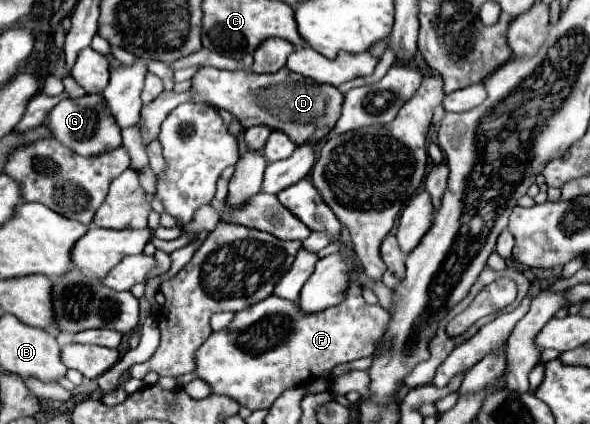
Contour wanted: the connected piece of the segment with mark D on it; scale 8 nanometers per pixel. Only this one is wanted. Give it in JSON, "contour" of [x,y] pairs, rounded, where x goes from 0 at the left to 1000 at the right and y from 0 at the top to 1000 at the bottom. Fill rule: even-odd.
{"contour":[[[341,160],[327,179],[327,241],[347,241],[364,255],[381,255],[392,264],[415,302],[422,297],[453,297],[459,307],[476,307],[510,344],[510,335],[541,335],[568,297],[581,222],[558,198],[531,193],[507,175],[497,175],[490,160],[476,160],[466,175],[432,175],[419,165],[371,165],[371,160]]]}

